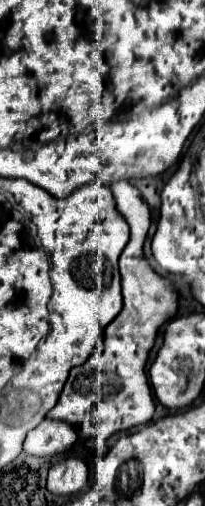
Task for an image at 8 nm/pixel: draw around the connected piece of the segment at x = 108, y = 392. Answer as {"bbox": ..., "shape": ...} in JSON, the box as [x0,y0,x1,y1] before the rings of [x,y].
{"bbox":[47,183,177,439],"shape":[[[113,183],[113,189],[117,211],[131,227],[131,239],[119,257],[123,311],[109,323],[111,343],[105,343],[107,349],[93,353],[87,363],[71,369],[57,405],[47,413],[47,417],[71,423],[79,437],[109,439],[113,433],[143,425],[155,415],[153,395],[143,369],[157,329],[177,311],[177,289],[169,279],[159,277],[143,257],[143,241],[151,227],[147,203],[131,183]]]}

